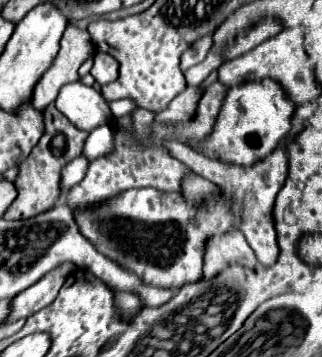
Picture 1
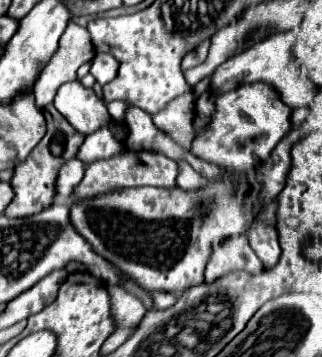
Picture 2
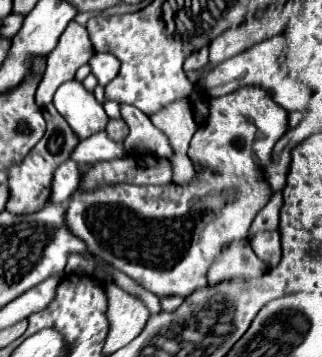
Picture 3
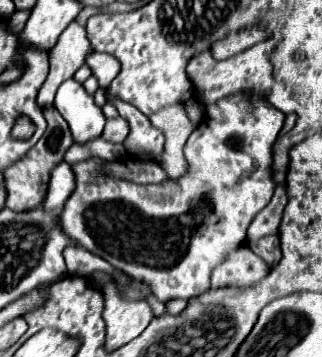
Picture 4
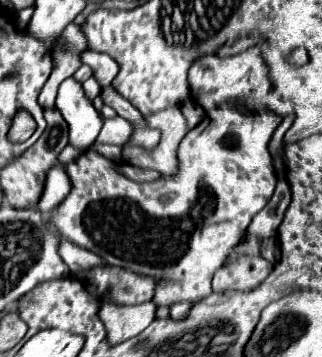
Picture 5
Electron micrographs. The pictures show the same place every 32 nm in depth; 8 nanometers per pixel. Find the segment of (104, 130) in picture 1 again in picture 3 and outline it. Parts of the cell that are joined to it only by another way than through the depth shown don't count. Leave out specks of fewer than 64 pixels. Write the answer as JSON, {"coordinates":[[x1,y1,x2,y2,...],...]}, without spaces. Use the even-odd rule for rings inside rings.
{"coordinates":[[98,132,98,136,90,136,88,140,80,142,70,160,84,164,84,162,102,162,102,160,112,160,112,158,120,158,126,156,126,148,120,142,114,142,106,136,106,132]]}

